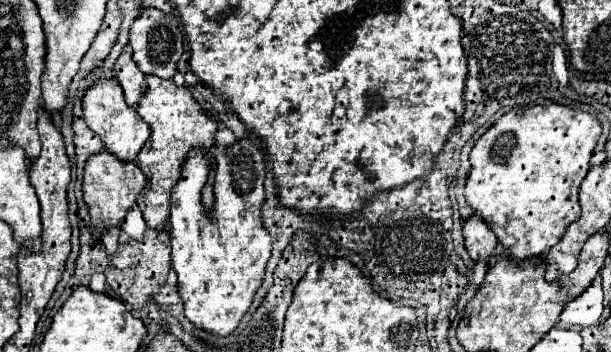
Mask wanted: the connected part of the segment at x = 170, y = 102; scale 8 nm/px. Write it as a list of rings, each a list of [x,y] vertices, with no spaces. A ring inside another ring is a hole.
[[[146,75],[146,83],[148,87],[138,103],[138,113],[150,125],[152,133],[150,139],[144,143],[144,149],[140,149],[138,153],[138,167],[146,175],[146,187],[136,197],[136,203],[142,209],[146,225],[152,229],[162,229],[170,215],[170,191],[180,179],[186,153],[194,147],[210,149],[218,123],[214,121],[214,117],[206,115],[188,87],[176,87],[172,79],[160,79],[152,75]]]

